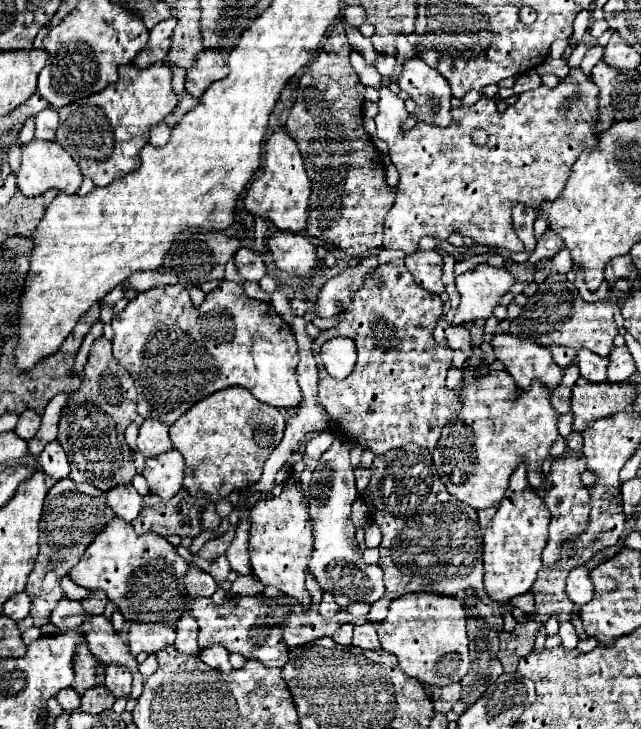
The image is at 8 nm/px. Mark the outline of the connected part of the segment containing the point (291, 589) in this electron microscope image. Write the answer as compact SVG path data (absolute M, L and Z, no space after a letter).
M294 477L284 481L284 491L278 497L258 501L252 511L252 529L250 529L250 563L254 575L264 583L280 589L286 595L300 599L302 605L310 603L310 595L304 587L304 569L308 565L308 557L312 553L312 523L308 515L308 507L302 501L300 485Z

